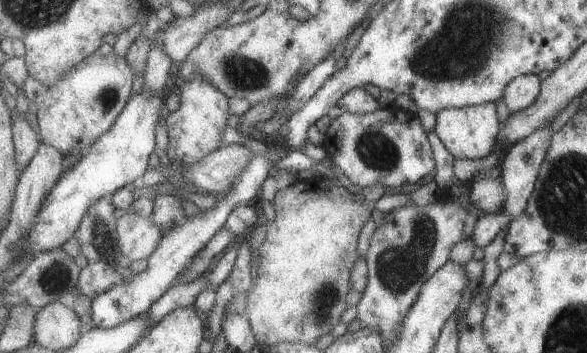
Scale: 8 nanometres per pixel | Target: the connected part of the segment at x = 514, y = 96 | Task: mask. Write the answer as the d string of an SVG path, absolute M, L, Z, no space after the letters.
M521 75L509 81L503 91L502 102L511 113L523 111L537 100L542 80L539 75Z

